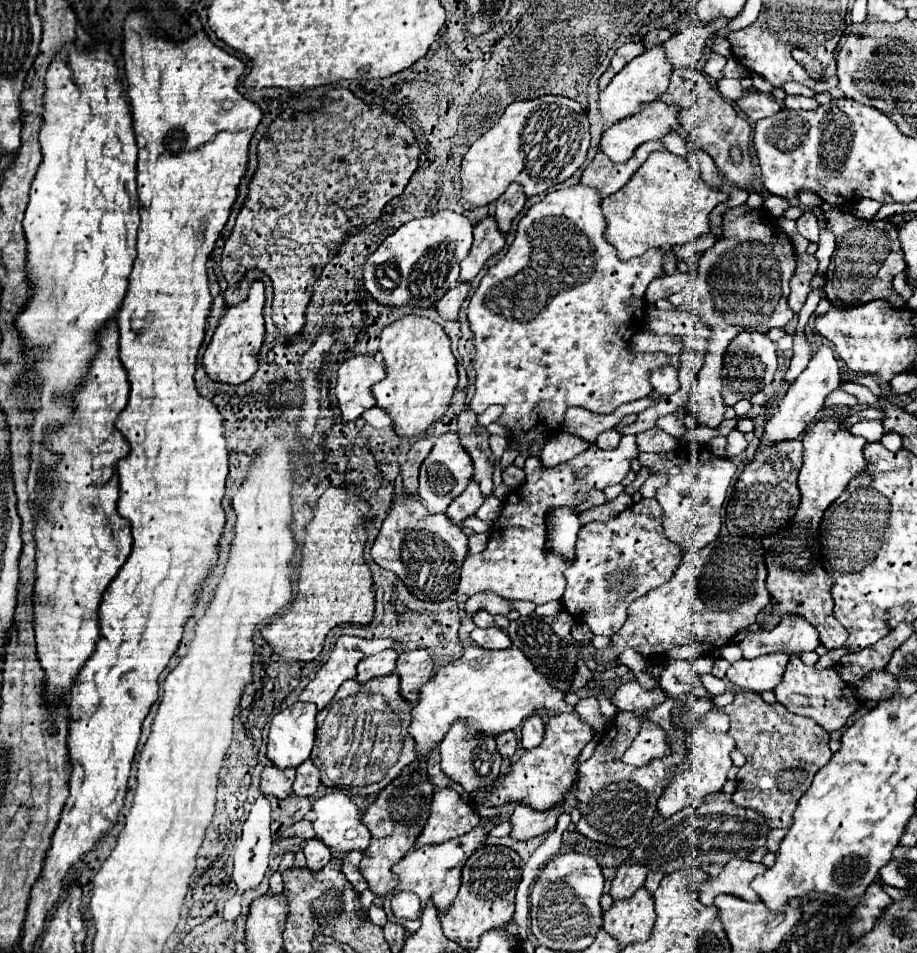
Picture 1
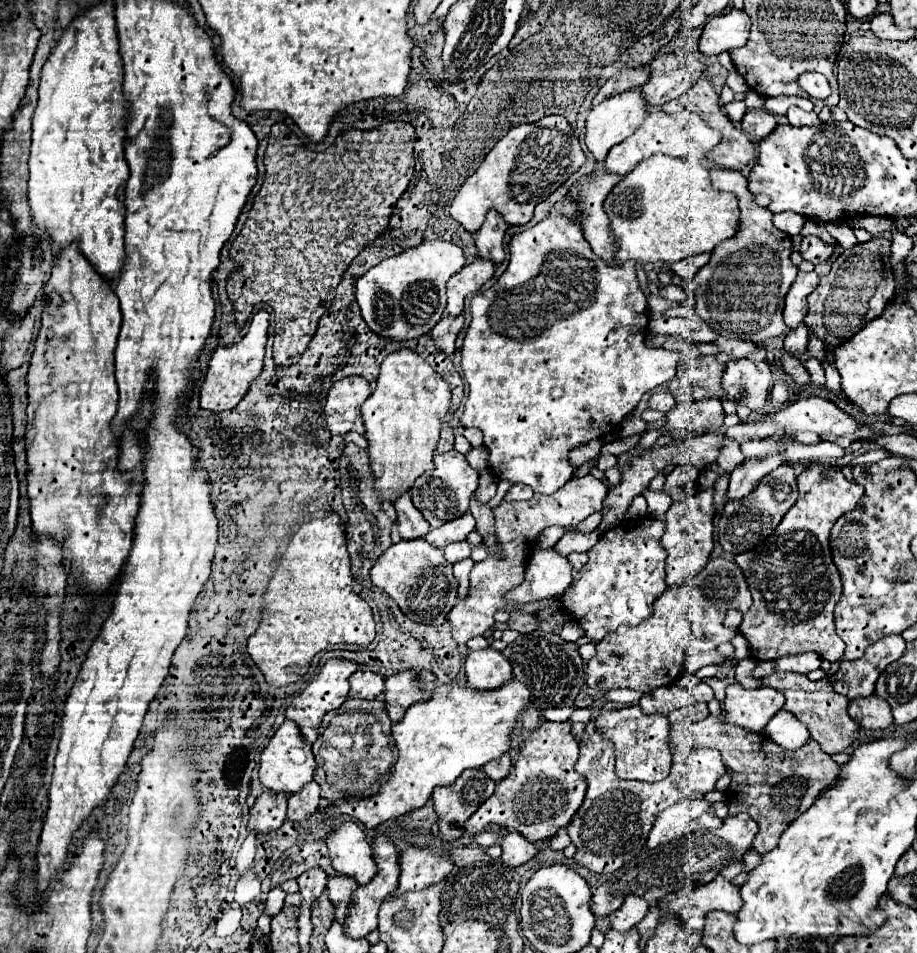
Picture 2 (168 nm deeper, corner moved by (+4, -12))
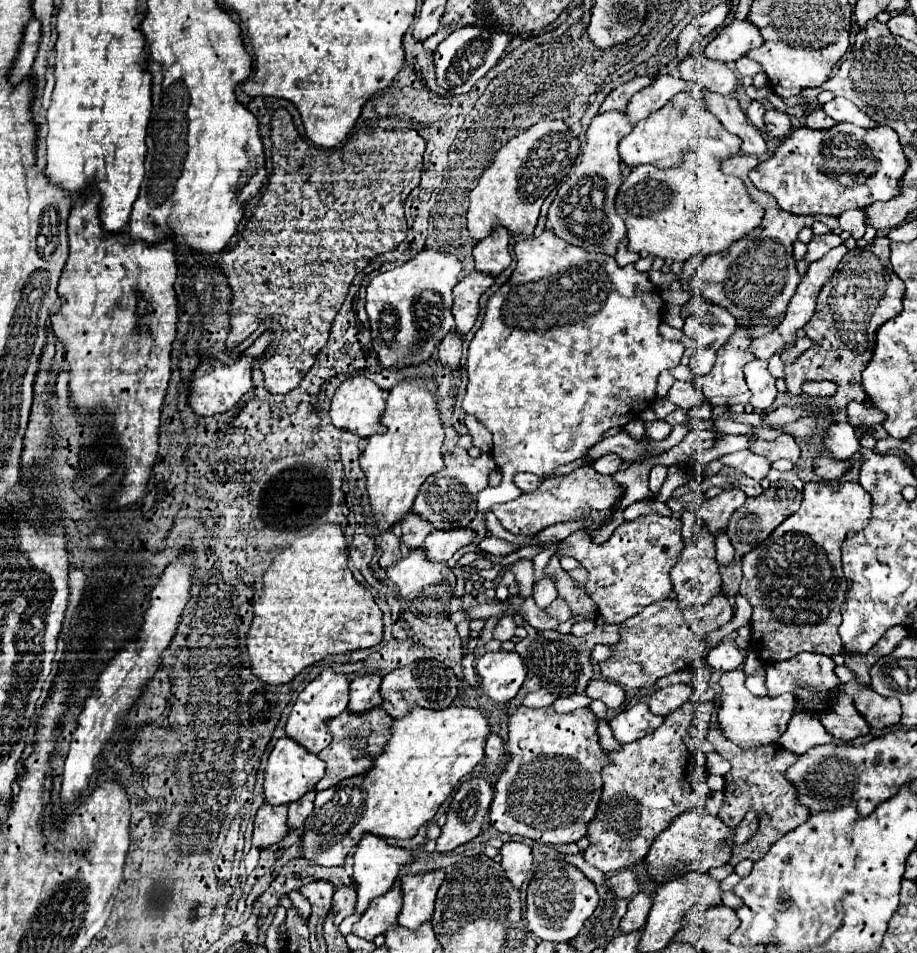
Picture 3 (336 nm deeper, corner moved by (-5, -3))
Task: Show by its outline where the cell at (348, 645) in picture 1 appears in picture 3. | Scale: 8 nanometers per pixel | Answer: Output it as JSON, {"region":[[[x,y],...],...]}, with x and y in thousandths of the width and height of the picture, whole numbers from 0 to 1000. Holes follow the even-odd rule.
{"region":[[[352,702],[324,731],[313,763],[311,763],[311,771],[322,775],[324,780],[328,780],[335,788],[339,790],[350,790],[359,780],[361,780],[361,771],[354,763],[354,757],[374,748],[378,744],[378,733],[381,733],[381,712],[374,706],[365,706],[363,702]]]}

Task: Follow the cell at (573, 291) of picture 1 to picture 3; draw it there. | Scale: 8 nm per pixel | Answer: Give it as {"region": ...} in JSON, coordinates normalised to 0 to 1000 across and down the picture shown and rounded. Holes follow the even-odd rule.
{"region":[[[594,240],[588,249],[564,253],[562,255],[562,268],[564,268],[564,280],[562,280],[559,289],[555,291],[555,295],[533,312],[531,322],[529,322],[527,339],[520,345],[516,358],[511,360],[511,370],[509,370],[511,404],[509,404],[509,412],[507,412],[507,419],[505,419],[505,431],[511,433],[511,435],[518,435],[538,454],[535,477],[538,477],[544,494],[549,496],[546,509],[529,511],[522,517],[520,532],[522,532],[525,538],[529,538],[540,528],[557,526],[557,524],[564,522],[564,511],[559,507],[559,501],[564,496],[575,494],[575,496],[583,496],[590,503],[601,501],[612,488],[618,488],[618,486],[636,480],[640,475],[640,471],[644,471],[651,463],[655,463],[655,456],[662,450],[682,448],[686,442],[695,440],[714,419],[714,404],[716,404],[719,391],[723,387],[738,385],[743,381],[743,375],[745,375],[745,368],[747,368],[747,362],[743,358],[727,358],[719,352],[716,343],[721,339],[723,314],[716,307],[716,303],[710,299],[708,291],[703,286],[692,284],[692,278],[675,280],[666,268],[644,265],[640,261],[636,263],[636,259],[631,259],[631,257],[616,255],[614,251],[610,251],[603,244],[603,240]]]}

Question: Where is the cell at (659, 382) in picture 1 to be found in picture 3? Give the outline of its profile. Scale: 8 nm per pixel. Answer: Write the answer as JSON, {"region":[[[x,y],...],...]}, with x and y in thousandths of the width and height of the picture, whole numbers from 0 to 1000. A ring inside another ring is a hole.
{"region":[[[736,400],[725,419],[743,429],[754,429],[769,423],[769,417],[762,410],[762,406],[758,406],[758,402],[747,402],[747,400]]]}

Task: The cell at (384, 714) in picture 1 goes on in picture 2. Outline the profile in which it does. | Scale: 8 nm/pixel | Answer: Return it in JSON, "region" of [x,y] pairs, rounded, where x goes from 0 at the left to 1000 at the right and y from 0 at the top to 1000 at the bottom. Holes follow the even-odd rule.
{"region":[[[379,731],[369,745],[354,749],[347,765],[347,775],[340,783],[347,802],[342,818],[351,827],[351,837],[360,842],[401,837],[421,821],[423,814],[427,814],[434,787],[427,783],[427,758],[417,739],[414,732],[399,737]]]}

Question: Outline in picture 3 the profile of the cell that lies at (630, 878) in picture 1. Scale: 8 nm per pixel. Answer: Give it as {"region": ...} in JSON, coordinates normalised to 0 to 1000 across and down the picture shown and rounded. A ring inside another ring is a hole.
{"region":[[[695,937],[690,939],[688,948],[686,948],[686,956],[682,958],[682,962],[677,964],[677,977],[679,979],[688,979],[688,977],[695,977],[695,975],[701,975],[703,966],[706,966],[706,960],[708,960],[708,954],[710,954],[710,939],[706,937]]]}

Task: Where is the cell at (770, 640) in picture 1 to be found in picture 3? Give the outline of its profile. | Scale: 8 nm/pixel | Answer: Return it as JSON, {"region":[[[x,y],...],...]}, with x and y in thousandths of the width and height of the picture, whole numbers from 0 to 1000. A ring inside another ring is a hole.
{"region":[[[871,685],[863,692],[850,694],[850,696],[839,696],[834,700],[834,721],[839,725],[841,731],[847,731],[852,727],[865,727],[865,719],[878,719],[878,721],[887,721],[889,723],[889,740],[876,740],[874,736],[869,736],[874,740],[874,744],[882,746],[882,744],[895,744],[902,736],[902,725],[908,725],[915,721],[915,712],[908,706],[908,692],[895,685]]]}

